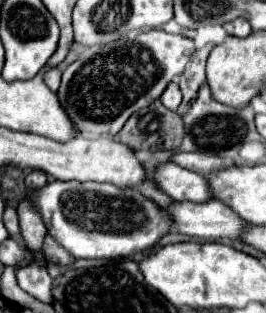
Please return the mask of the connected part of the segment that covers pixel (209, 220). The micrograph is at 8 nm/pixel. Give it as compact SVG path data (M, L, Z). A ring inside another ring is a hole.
M209 200L205 204L175 202L165 210L173 216L173 230L199 240L241 240L241 230L249 226L219 200Z

